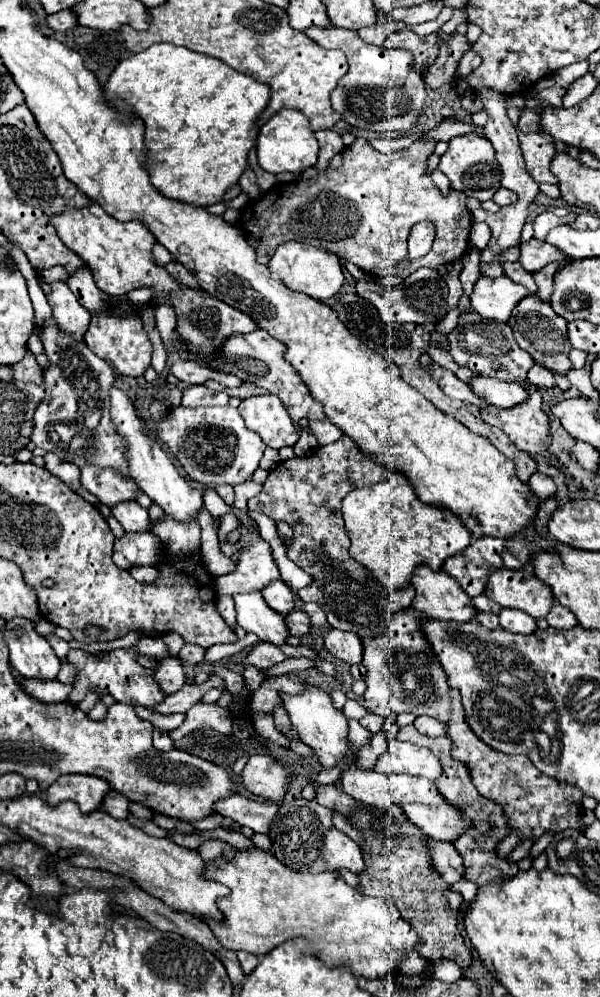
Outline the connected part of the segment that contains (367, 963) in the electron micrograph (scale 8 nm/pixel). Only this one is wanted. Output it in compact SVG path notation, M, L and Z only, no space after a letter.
M253 848L253 850L239 850L233 862L219 860L215 864L205 864L205 876L209 880L221 882L229 886L231 894L227 898L219 898L217 906L225 916L225 922L205 920L217 940L227 950L245 950L257 956L267 954L275 946L283 944L289 938L305 936L311 940L313 952L329 966L329 964L347 964L357 976L365 978L385 978L393 968L399 966L399 960L407 956L407 952L417 952L421 946L419 936L401 918L399 910L387 904L383 898L365 896L349 886L339 872L323 872L323 874L303 874L295 870L287 870L273 854Z

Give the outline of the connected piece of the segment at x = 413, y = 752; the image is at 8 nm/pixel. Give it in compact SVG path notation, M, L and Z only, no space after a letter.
M391 740L389 748L377 760L375 772L383 772L383 774L403 772L403 774L435 780L437 776L441 776L443 770L439 758L429 748L407 744L401 740Z

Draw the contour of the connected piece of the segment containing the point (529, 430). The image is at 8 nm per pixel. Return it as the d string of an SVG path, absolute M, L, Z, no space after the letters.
M525 382L529 390L529 400L517 404L515 408L483 408L481 416L489 426L503 430L509 440L525 454L539 456L551 446L551 426L549 416L541 408L541 392Z

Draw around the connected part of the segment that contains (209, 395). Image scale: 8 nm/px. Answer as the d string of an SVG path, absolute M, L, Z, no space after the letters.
M195 386L195 388L183 391L181 405L189 406L189 408L195 408L199 404L218 406L226 405L229 399L225 392L217 393L209 390L209 388L205 388L205 386Z

